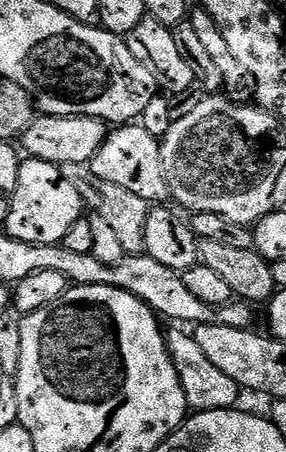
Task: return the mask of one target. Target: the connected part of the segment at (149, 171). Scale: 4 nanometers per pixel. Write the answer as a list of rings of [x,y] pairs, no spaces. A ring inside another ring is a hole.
[[[121,124],[110,129],[99,152],[95,152],[91,165],[99,180],[107,180],[107,184],[119,184],[119,188],[127,188],[127,192],[143,196],[143,200],[150,204],[165,204],[170,201],[169,189],[163,180],[161,143],[140,124]]]

